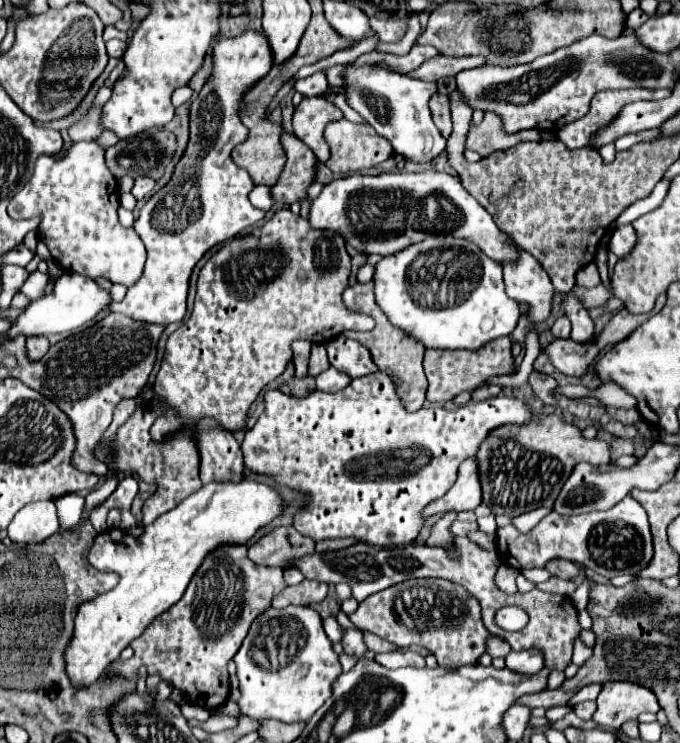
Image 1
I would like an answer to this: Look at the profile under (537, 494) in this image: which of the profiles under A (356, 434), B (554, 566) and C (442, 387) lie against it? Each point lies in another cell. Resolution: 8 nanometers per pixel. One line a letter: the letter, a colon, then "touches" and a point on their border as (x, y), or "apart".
A: touches (500, 426)
B: apart
C: apart

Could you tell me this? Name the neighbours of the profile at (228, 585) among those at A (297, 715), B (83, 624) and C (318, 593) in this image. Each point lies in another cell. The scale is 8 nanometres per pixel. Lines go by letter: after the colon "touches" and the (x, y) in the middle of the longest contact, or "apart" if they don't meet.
A: touches (248, 629)
B: touches (186, 586)
C: touches (276, 594)

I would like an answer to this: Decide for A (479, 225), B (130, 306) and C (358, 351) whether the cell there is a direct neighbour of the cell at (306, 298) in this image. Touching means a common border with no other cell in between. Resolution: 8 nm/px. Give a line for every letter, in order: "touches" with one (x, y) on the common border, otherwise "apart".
A: touches (327, 230)
B: touches (239, 234)
C: touches (332, 338)

